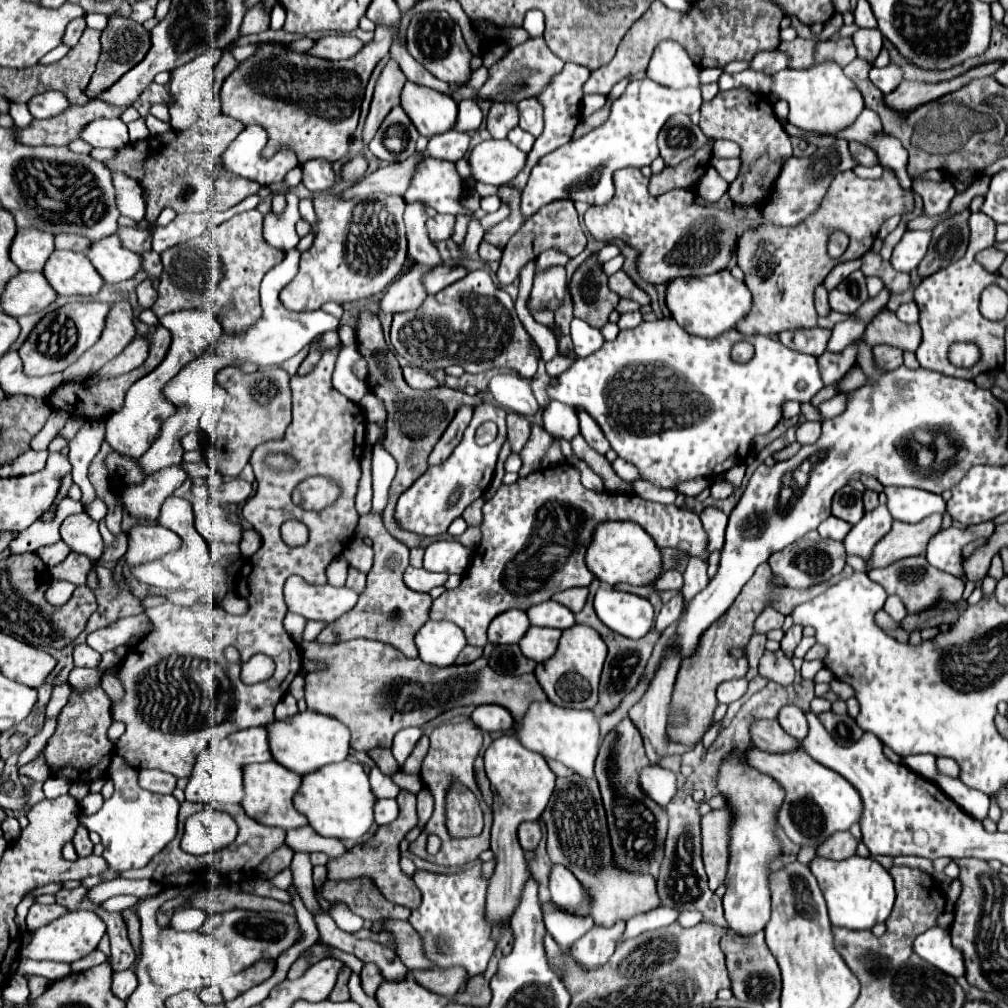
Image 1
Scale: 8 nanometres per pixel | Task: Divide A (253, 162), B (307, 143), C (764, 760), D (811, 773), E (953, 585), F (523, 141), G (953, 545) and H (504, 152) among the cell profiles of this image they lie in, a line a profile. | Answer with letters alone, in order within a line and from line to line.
A
B
C D
E
F
G
H

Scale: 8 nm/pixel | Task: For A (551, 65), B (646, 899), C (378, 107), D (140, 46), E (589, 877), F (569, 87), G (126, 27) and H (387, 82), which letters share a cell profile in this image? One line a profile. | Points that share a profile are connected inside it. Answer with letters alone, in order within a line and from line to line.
A
B E
C H
D G
F

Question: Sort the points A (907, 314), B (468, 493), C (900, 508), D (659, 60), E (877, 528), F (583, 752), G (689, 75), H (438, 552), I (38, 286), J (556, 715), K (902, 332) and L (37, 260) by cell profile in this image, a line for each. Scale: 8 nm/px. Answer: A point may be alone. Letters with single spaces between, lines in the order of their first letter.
A
B
C
D G
E
F J
H
I
K
L

